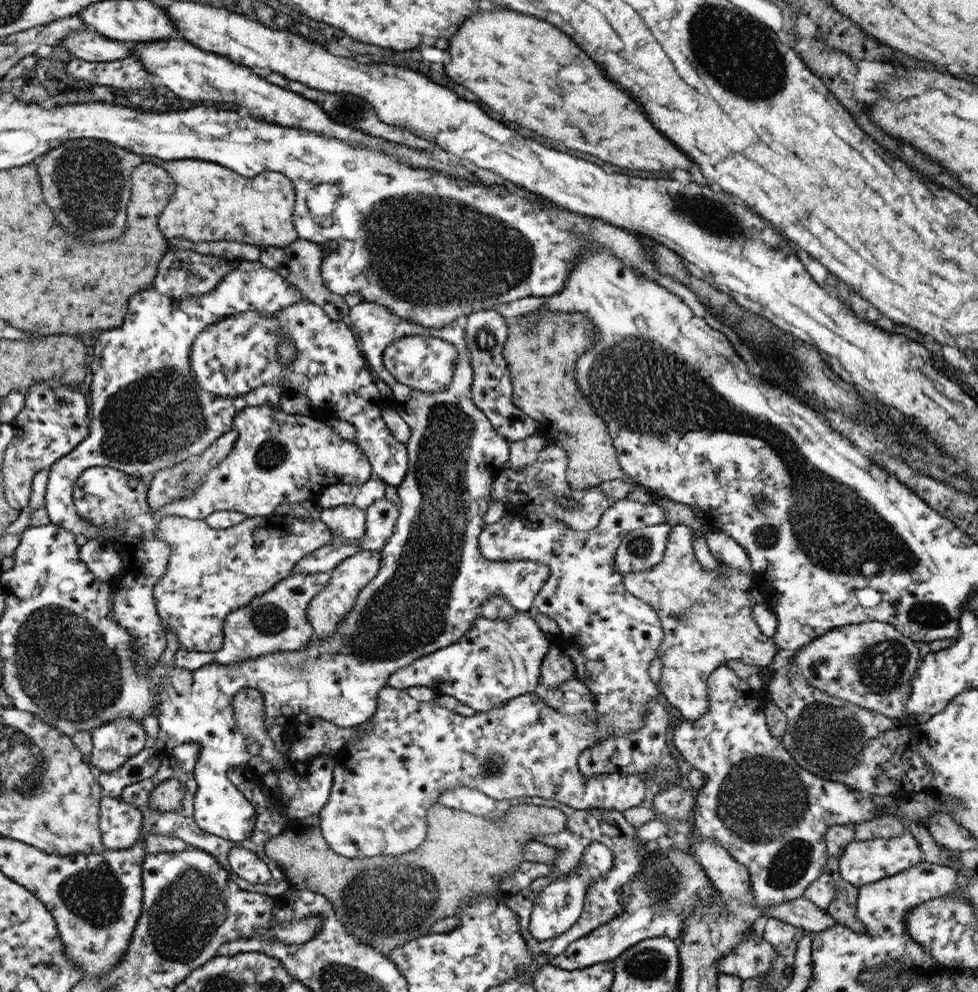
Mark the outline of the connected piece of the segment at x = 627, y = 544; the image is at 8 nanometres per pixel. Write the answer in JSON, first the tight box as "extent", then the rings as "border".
{"extent":[614,522,671,575],"border":[[[664,522],[629,532],[614,552],[614,567],[620,575],[646,571],[662,561],[671,526]]]}

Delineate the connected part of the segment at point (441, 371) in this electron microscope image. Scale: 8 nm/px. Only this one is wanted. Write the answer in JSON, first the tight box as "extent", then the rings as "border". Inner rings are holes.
{"extent":[382,336,458,394],"border":[[[404,336],[402,340],[394,340],[385,348],[382,358],[386,370],[397,382],[433,394],[441,392],[451,382],[458,352],[452,344],[434,336]]]}

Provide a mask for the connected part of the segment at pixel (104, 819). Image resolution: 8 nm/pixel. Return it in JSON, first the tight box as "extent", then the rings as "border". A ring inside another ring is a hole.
{"extent":[101,797,145,850],"border":[[[106,797],[101,802],[101,831],[105,849],[126,850],[141,839],[145,815],[129,801]]]}

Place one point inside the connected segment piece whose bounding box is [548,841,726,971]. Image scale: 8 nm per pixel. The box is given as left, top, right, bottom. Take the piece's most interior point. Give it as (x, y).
(671, 885)

